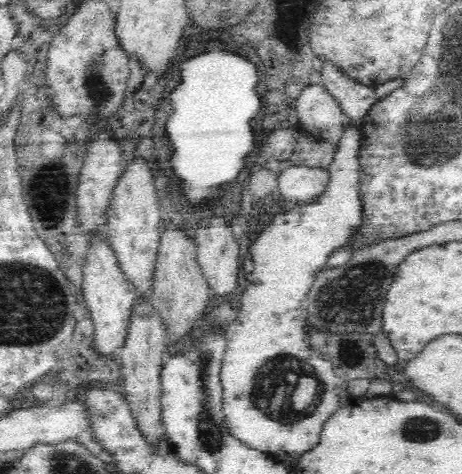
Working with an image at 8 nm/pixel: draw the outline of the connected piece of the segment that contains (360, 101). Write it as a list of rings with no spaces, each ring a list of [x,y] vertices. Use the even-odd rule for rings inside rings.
[[[326,61],[323,62],[321,71],[323,88],[337,102],[347,121],[360,129],[373,105],[380,101],[376,89],[349,79],[338,71],[336,65]]]

